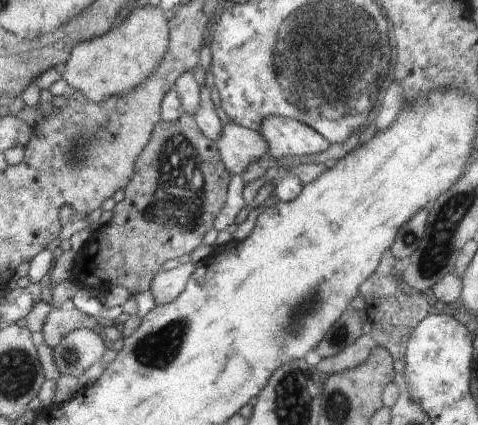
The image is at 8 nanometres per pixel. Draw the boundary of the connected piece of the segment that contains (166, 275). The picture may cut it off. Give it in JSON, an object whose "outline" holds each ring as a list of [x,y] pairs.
{"outline":[[[180,264],[171,270],[161,270],[155,276],[150,288],[156,305],[164,305],[175,300],[184,290],[196,264]]]}

